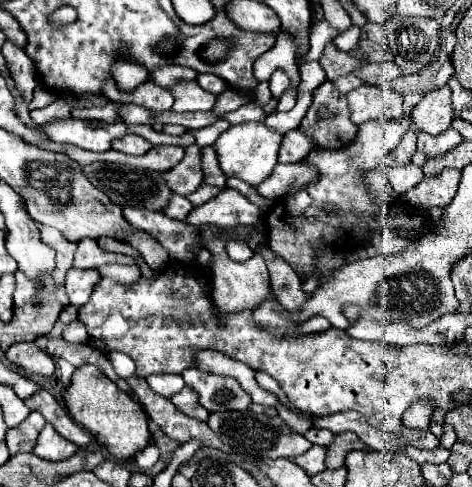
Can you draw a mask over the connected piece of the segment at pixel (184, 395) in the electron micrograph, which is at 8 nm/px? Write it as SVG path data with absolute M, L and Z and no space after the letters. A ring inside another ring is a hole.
M183 388L181 392L177 392L171 402L181 410L185 412L189 418L195 418L199 422L207 422L207 416L209 412L205 412L205 408L201 408L201 404L197 404L197 396L193 396L193 392L189 392L187 388Z

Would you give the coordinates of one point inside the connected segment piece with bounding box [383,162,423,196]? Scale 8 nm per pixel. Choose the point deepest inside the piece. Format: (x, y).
(403, 178)

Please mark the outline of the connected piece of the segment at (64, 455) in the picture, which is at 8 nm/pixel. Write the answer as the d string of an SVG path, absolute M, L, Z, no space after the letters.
M45 424L45 428L41 430L39 440L37 440L37 446L35 446L33 452L35 452L39 458L57 462L57 460L67 460L67 458L73 456L77 450L79 450L79 448L77 448L73 442L65 440L51 424Z

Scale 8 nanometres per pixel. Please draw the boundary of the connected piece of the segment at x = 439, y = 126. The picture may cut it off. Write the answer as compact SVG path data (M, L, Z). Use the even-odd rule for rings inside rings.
M443 86L427 92L421 102L413 108L411 120L415 128L427 134L441 134L451 128L453 122L453 106L451 106L451 88Z

